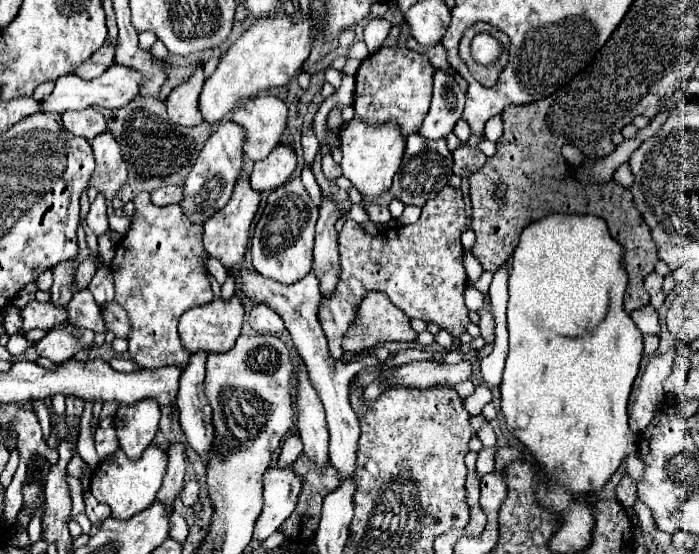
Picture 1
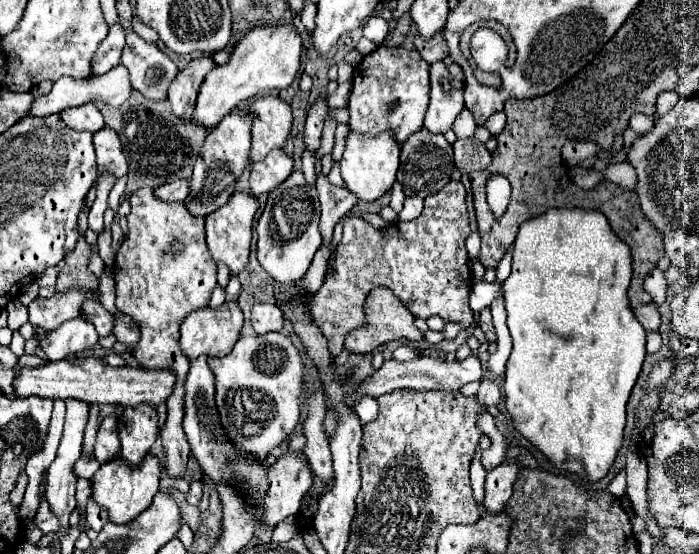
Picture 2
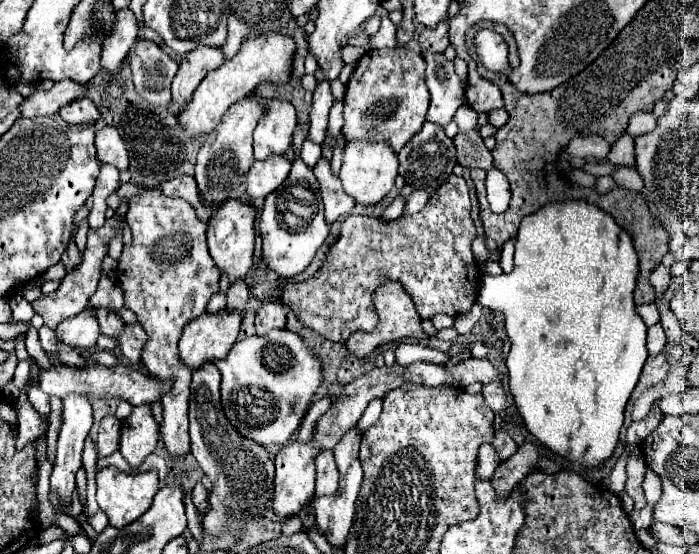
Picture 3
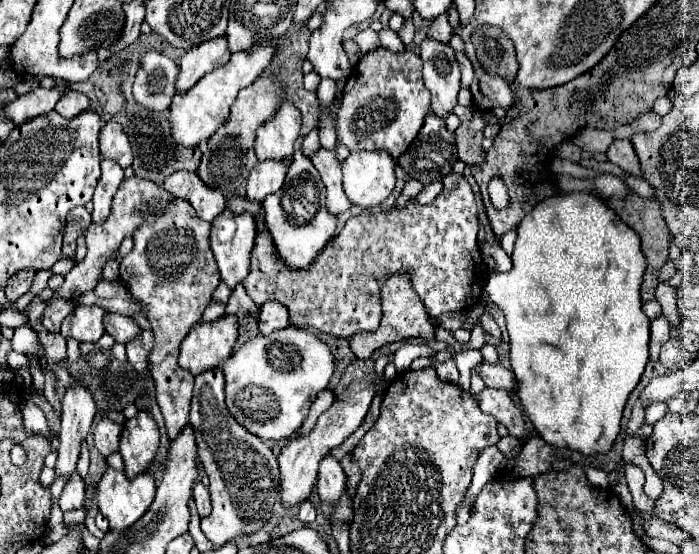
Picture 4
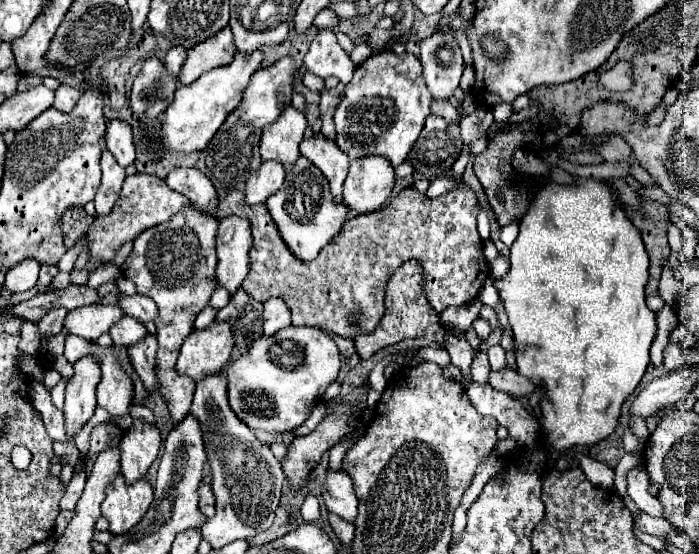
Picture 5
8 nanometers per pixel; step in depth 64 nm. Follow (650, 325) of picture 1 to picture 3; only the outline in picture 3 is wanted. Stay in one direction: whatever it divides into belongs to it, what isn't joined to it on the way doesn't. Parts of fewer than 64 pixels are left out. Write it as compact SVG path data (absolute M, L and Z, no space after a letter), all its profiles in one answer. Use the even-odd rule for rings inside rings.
M650 302L650 304L642 304L642 306L636 306L636 310L640 312L640 316L644 318L644 322L646 322L648 326L652 326L652 324L656 324L656 322L660 320L660 314L658 314L658 308L656 308L654 302Z

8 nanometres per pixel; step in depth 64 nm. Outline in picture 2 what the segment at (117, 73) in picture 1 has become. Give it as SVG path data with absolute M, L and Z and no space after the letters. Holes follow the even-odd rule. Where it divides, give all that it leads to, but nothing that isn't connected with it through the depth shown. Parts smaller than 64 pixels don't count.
M118 64L116 68L112 68L108 74L102 74L102 76L92 76L92 78L86 78L86 80L76 80L72 76L64 76L60 80L54 82L54 88L50 94L42 94L42 96L36 96L28 114L30 116L50 116L50 114L58 114L62 112L64 108L72 108L72 106L80 106L80 104L86 104L86 102L92 102L92 100L100 100L100 102L106 102L106 104L112 104L112 106L120 106L128 100L130 96L130 78L128 78L128 70Z

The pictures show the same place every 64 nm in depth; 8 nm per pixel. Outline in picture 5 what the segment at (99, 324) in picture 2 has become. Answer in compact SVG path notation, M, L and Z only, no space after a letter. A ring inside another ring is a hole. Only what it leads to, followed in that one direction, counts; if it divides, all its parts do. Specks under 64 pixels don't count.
M124 316L122 320L118 320L112 328L110 328L110 336L114 340L114 344L120 344L120 346L132 346L132 344L138 344L142 338L144 338L146 328L142 322L138 322L136 318L130 318L130 316Z

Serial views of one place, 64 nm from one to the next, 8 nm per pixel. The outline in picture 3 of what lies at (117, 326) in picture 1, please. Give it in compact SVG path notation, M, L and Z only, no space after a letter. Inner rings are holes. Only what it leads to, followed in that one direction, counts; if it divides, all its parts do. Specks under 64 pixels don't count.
M126 324L118 342L120 342L122 354L128 358L128 362L134 366L140 366L142 364L140 354L144 350L144 344L148 342L148 334L144 332L144 328L138 324Z

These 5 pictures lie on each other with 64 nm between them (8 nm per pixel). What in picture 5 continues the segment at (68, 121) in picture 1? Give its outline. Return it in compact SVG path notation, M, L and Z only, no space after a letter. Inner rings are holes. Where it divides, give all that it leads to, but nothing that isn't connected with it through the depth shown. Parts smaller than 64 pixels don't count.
M62 84L58 90L56 90L56 98L54 98L54 108L60 110L60 112L70 112L74 108L74 104L78 102L78 96L80 96L80 90L72 88L72 86L66 86Z

